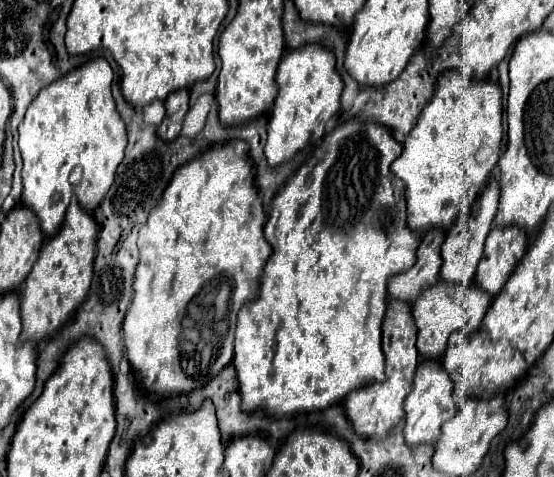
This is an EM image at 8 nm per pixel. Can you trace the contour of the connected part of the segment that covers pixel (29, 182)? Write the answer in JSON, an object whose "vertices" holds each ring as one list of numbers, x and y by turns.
{"vertices":[[96,57,44,87,18,127,18,147,24,161,22,201,38,215,48,237,60,229,72,197,90,213,100,205,114,183,116,167,124,159,128,137,110,85,112,67,104,57]]}

